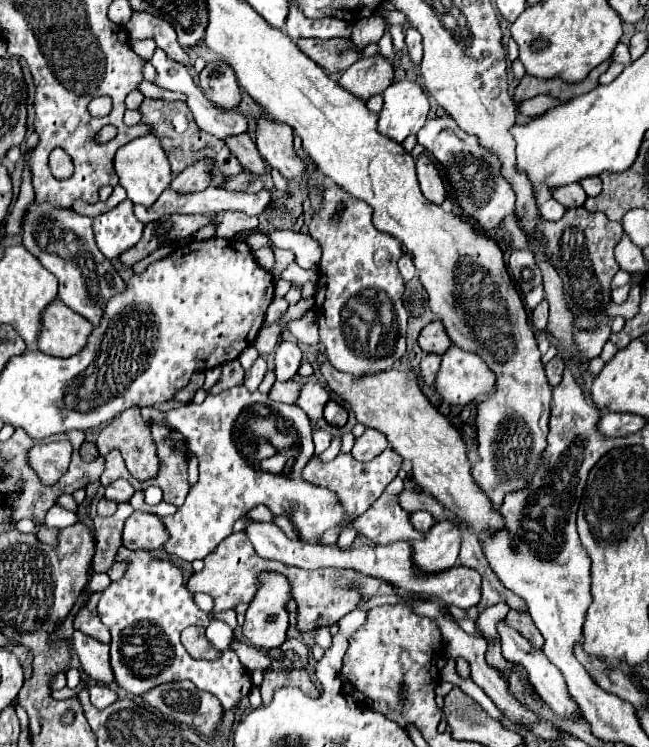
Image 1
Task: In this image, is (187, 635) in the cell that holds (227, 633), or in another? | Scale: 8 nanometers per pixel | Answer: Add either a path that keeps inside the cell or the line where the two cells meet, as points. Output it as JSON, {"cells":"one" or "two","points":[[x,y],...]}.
{"cells":"two","points":[[206,628],[206,636],[209,640],[209,643],[215,649],[217,649],[217,651],[222,652]]}

